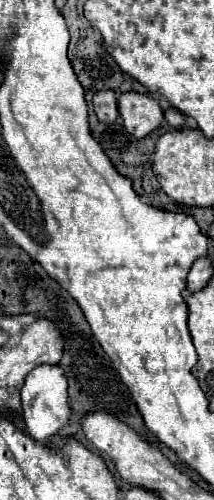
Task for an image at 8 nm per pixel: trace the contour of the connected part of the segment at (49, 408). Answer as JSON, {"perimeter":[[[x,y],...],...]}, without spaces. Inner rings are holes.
{"perimeter":[[[40,364],[36,366],[24,380],[24,386],[20,390],[22,396],[22,414],[26,422],[26,430],[34,440],[48,442],[52,436],[56,436],[66,424],[70,416],[68,408],[68,382],[64,376],[64,370],[58,364]]]}

